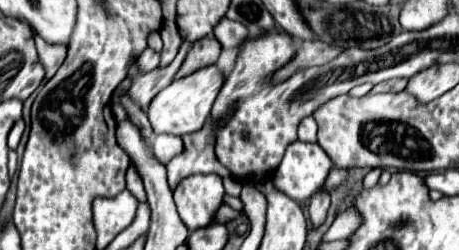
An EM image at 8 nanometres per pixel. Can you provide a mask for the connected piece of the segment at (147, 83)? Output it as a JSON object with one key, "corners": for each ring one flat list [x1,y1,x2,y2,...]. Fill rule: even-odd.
{"corners":[[184,40,182,46,180,46,180,50,178,50,178,54,176,54,176,58,174,58,174,62,172,62,170,66,162,68,162,70,154,70,154,72,148,72,148,74,138,74,136,64,132,64,128,76,132,76,134,80,132,80,132,88,130,88,128,94,130,94,130,98,132,98,144,112,148,110,148,104,152,102,152,98,154,98,160,90,164,90,166,86,170,86,170,84,174,82,174,76,176,76,178,68,182,66,188,48,190,48,190,44]]}

